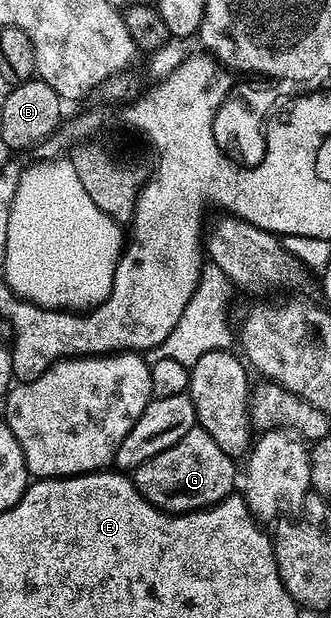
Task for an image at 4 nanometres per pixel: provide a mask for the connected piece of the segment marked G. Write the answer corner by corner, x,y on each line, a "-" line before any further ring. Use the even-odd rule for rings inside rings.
202,428
186,431
174,447
146,459
134,471
136,490
154,507
164,513
194,513
233,496
238,485
238,465

